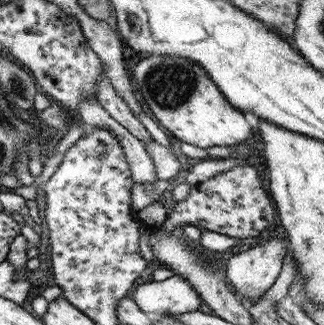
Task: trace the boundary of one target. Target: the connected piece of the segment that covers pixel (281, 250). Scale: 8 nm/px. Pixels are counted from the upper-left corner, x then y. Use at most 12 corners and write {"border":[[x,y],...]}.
{"border":[[282,239],[224,261],[235,294],[261,296],[276,280],[286,249]]}

